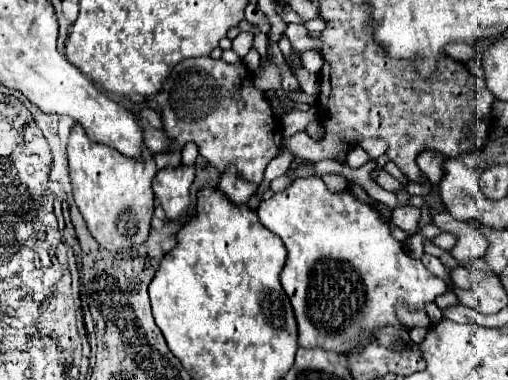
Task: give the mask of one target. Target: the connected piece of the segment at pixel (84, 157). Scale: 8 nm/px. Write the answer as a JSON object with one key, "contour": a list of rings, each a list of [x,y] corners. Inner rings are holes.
{"contour":[[[74,124],[66,154],[76,206],[98,244],[110,252],[122,252],[142,244],[148,238],[150,218],[154,214],[152,180],[156,176],[156,164],[152,152],[146,148],[140,158],[126,158],[110,146],[92,142],[82,126]]]}

